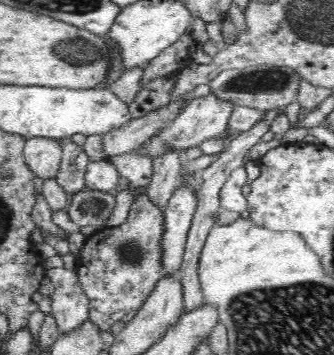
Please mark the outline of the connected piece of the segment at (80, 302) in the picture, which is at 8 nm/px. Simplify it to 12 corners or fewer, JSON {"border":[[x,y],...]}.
{"border":[[50,267],[52,320],[60,336],[89,321],[76,271]]}

